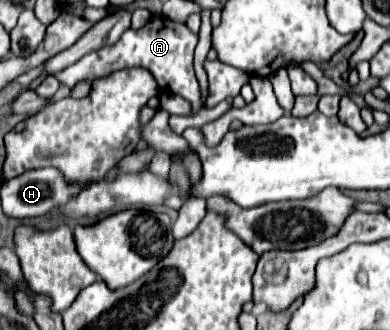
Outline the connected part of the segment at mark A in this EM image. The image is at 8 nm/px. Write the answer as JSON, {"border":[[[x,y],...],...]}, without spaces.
{"border":[[[152,16],[152,20],[144,28],[140,28],[138,32],[126,30],[122,34],[122,38],[118,40],[118,44],[86,54],[82,60],[66,68],[66,72],[60,72],[56,78],[60,82],[64,82],[68,88],[72,88],[78,80],[104,78],[116,70],[122,70],[122,68],[142,66],[154,74],[162,92],[172,92],[172,94],[182,96],[184,100],[188,100],[192,104],[194,114],[198,114],[202,110],[200,84],[198,84],[194,68],[192,68],[192,56],[194,56],[196,44],[198,44],[198,36],[192,34],[186,28],[186,24],[178,24],[178,22],[174,24],[166,16],[160,16],[160,18]]]}

